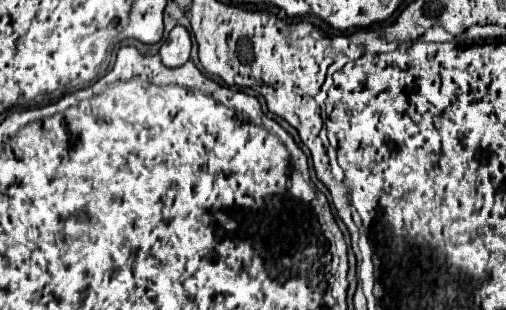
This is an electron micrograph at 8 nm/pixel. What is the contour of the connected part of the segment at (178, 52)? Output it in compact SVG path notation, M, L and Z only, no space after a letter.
M175 26L167 38L167 42L161 46L161 60L167 68L183 66L189 60L191 44L189 44L189 32L183 26Z

